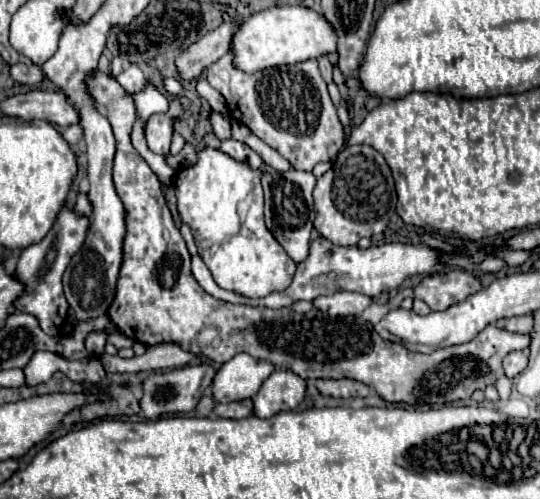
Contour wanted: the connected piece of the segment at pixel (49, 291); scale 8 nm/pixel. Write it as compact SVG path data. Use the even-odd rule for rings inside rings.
M66 200L56 224L52 226L52 230L38 242L38 244L30 244L22 250L18 266L16 266L16 276L24 282L26 292L16 300L16 308L20 312L28 312L32 314L40 328L44 332L60 332L64 318L66 318L66 298L62 292L62 274L70 262L70 258L80 250L80 246L84 244L84 238L88 234L88 226L90 226L90 218L80 216L74 208L72 200Z

